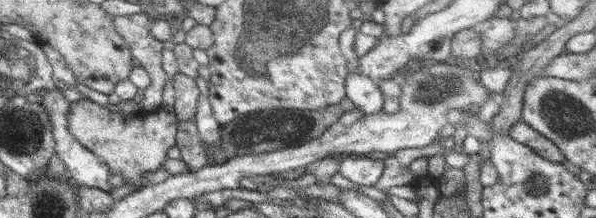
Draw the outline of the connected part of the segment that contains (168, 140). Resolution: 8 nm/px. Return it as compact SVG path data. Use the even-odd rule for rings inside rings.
M80 94L76 102L70 102L66 121L72 137L90 153L104 160L110 175L120 173L122 184L132 182L136 187L145 185L145 173L162 167L167 158L167 149L175 145L177 119L163 105L158 112L138 119L120 111L111 112Z

